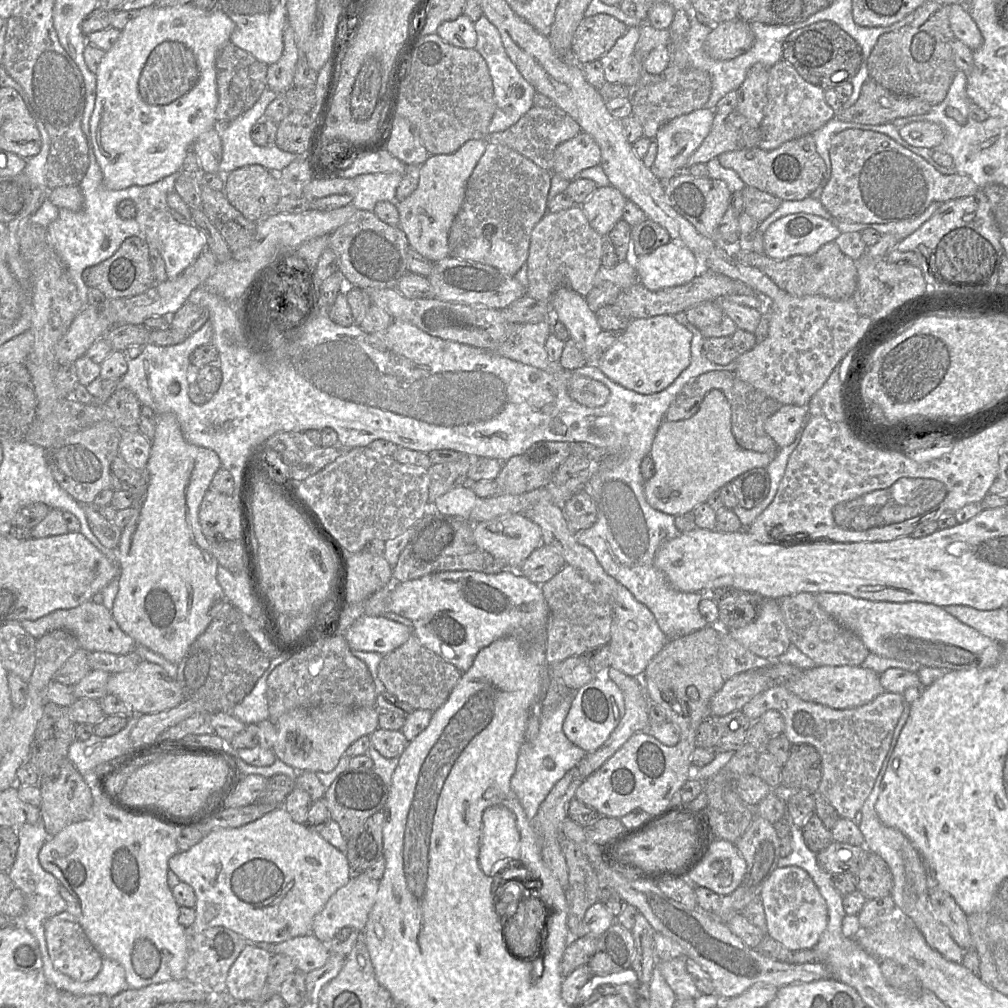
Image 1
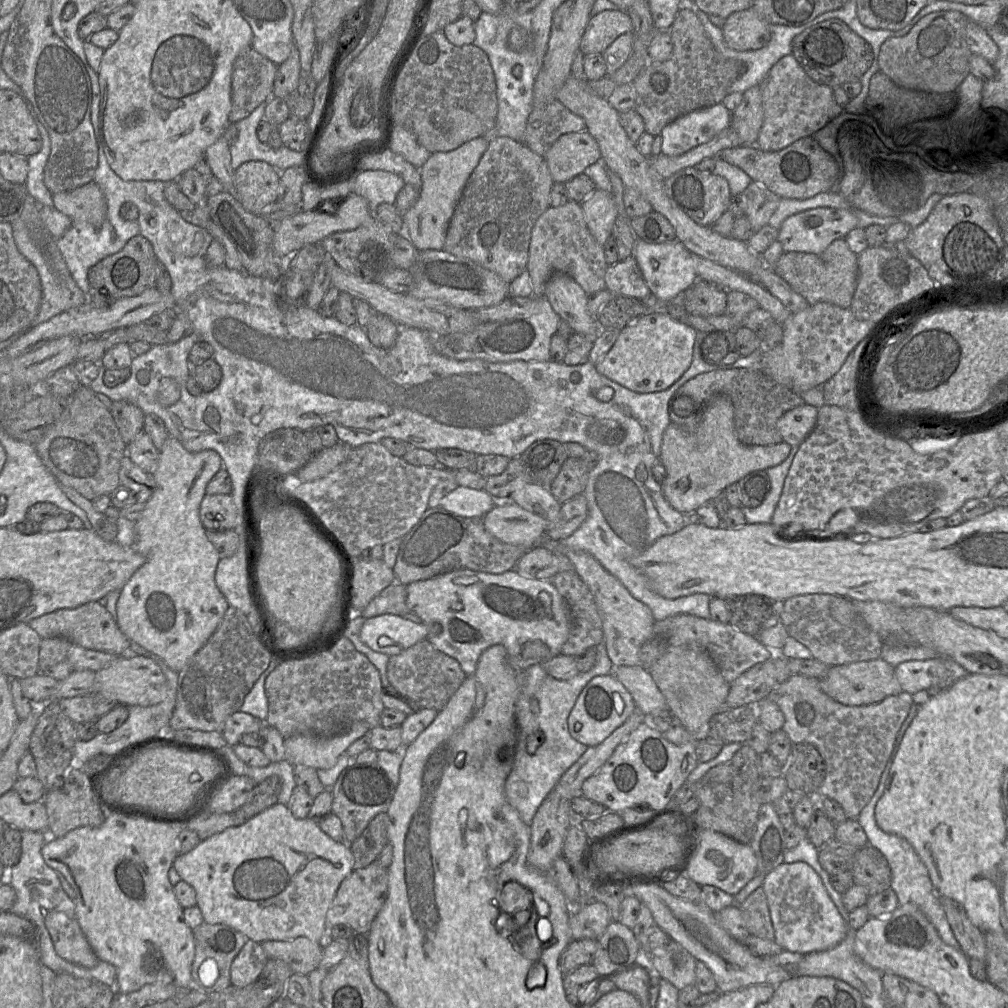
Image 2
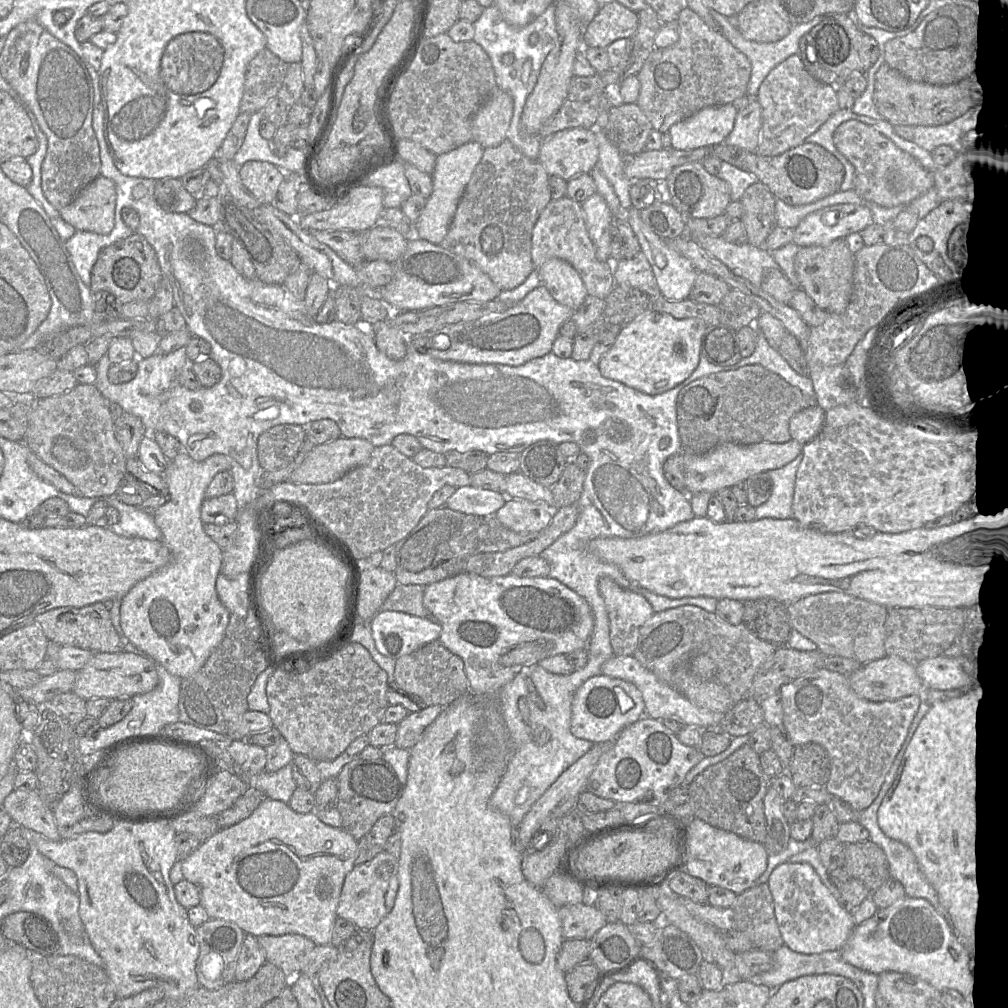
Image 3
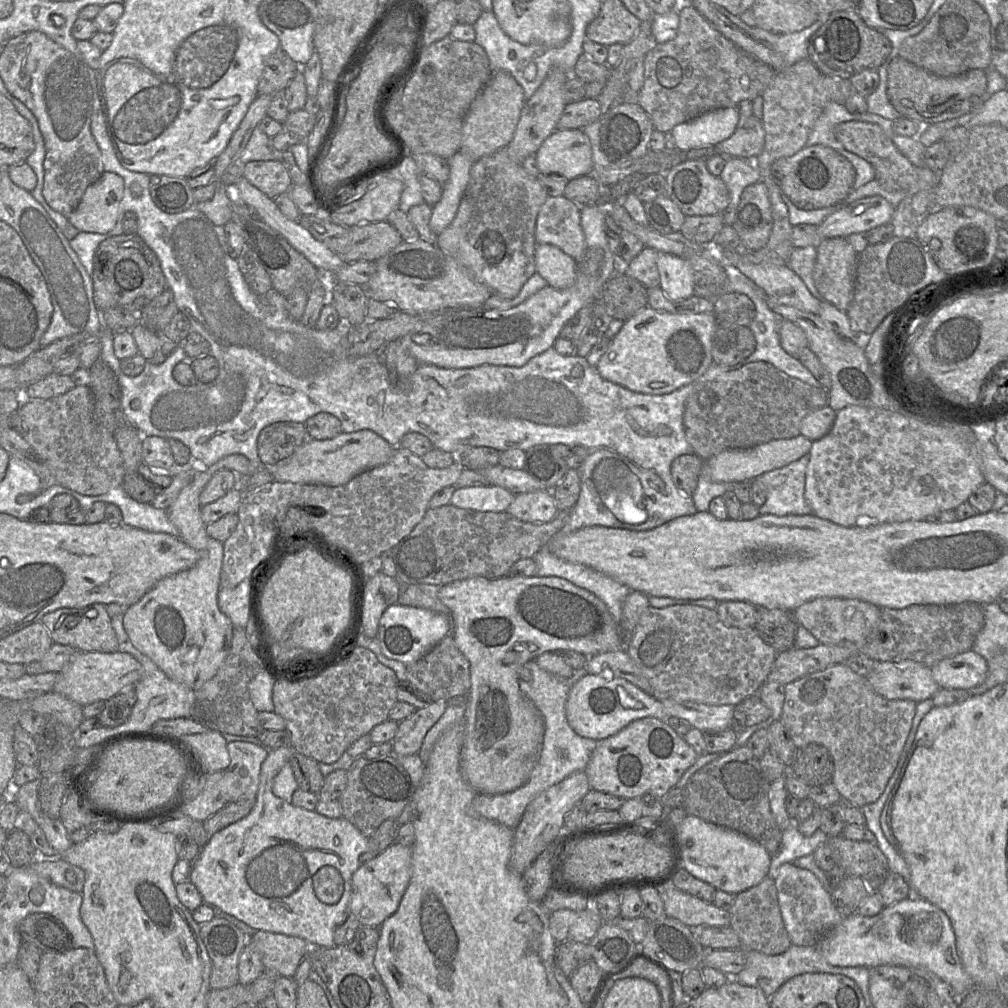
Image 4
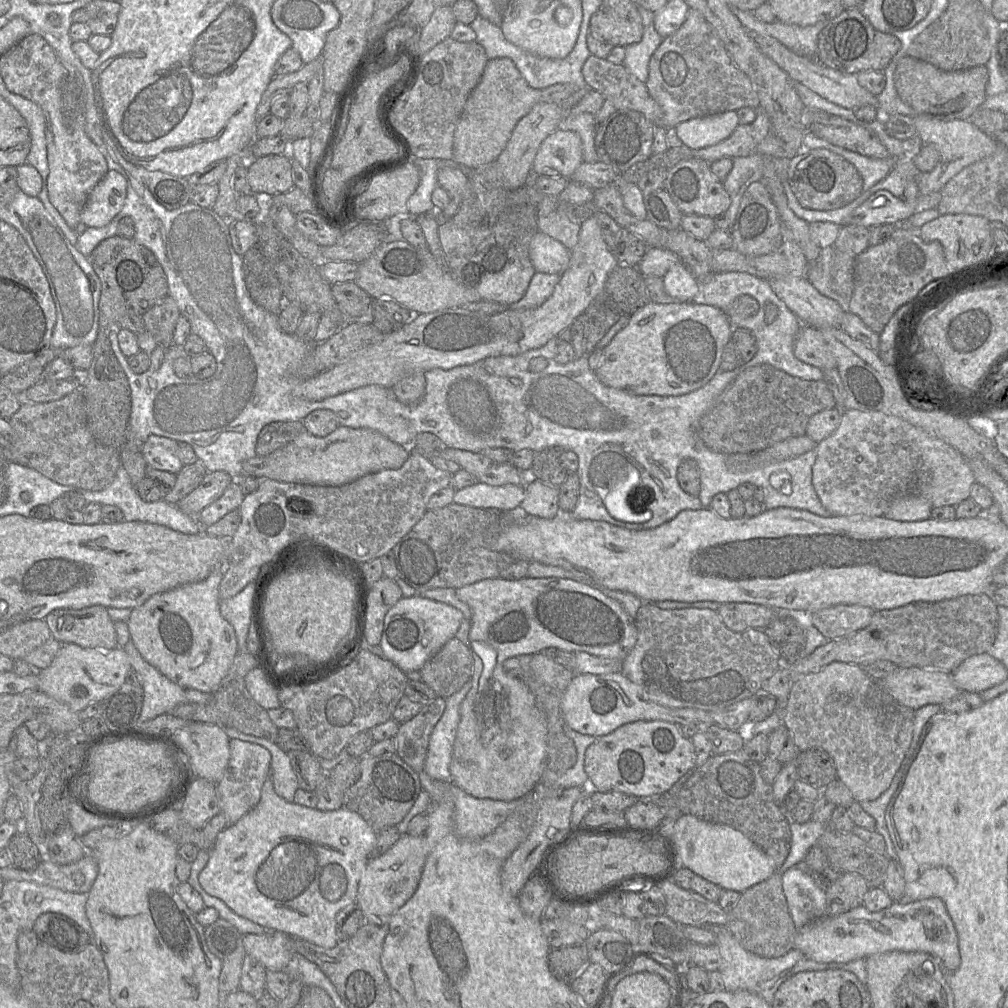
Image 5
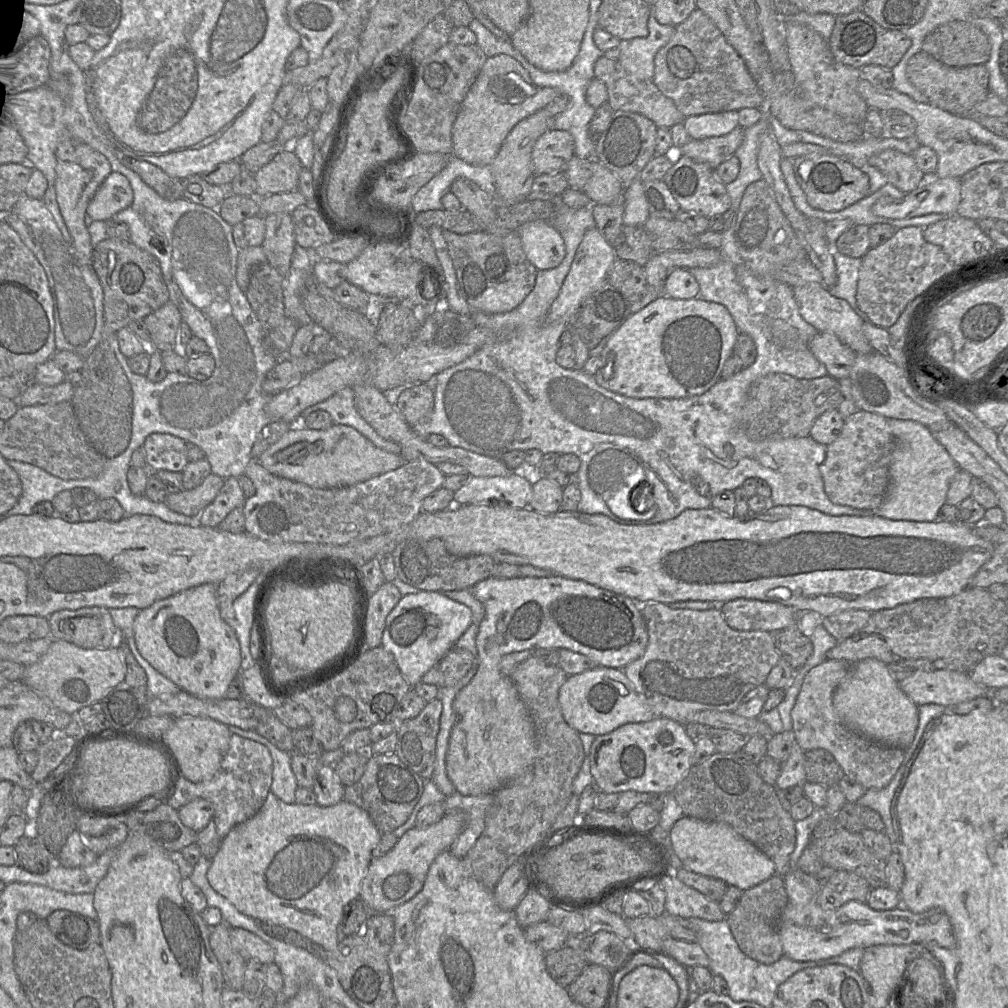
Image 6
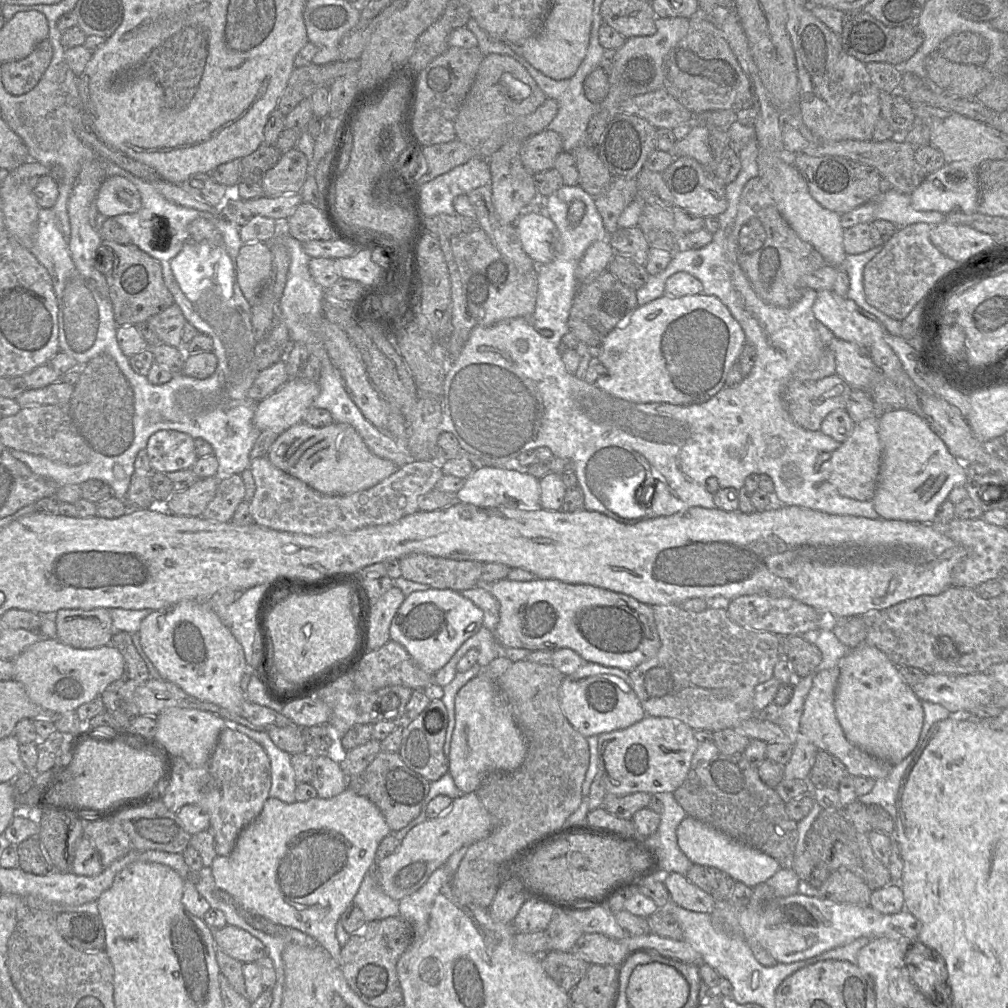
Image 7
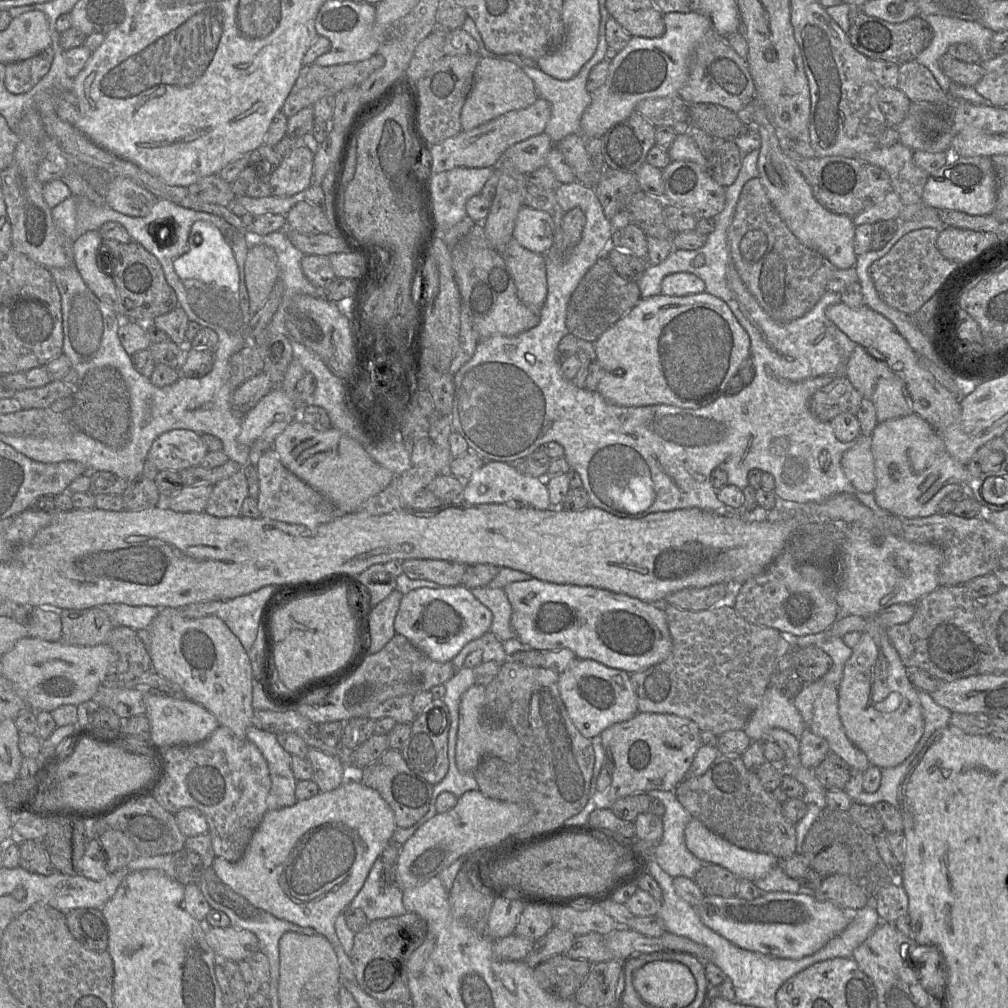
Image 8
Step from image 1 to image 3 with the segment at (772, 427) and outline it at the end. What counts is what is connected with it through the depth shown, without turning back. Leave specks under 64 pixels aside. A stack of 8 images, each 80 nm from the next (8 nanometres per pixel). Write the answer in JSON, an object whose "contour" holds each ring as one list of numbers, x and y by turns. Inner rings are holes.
{"contour":[[819,406,801,410,793,415,789,422,791,439,805,445,822,430,826,411]]}

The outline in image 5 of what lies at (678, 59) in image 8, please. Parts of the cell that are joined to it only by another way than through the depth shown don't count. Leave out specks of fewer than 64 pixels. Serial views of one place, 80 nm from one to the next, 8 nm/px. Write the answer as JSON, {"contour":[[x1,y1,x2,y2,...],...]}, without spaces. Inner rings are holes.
{"contour":[[638,5,642,18,643,36,641,41,625,47,623,65,639,81,645,83,649,75,649,61,652,54,659,47,663,38,655,29,655,13]]}

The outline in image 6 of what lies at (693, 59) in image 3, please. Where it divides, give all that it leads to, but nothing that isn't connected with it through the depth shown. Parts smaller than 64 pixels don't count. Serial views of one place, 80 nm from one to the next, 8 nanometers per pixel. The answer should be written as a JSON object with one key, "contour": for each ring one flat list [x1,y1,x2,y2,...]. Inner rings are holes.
{"contour":[[699,9,694,10,683,23,676,27,669,42,656,53,652,82,663,95,675,103,686,118,707,113,739,111,743,108,760,109,764,103,764,97,742,58,710,18]]}

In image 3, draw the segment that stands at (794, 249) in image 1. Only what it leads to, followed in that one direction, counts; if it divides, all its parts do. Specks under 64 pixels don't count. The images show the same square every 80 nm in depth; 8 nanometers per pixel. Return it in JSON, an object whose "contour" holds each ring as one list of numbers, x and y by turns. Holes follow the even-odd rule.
{"contour":[[866,203,828,206,801,220,794,228,792,243,801,248,826,246,873,223,871,206]]}

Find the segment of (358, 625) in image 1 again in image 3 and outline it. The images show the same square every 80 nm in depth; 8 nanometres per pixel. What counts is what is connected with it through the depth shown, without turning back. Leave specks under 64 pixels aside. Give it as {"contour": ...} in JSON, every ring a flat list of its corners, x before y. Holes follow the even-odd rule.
{"contour":[[399,611,378,612,370,627,377,650,394,660,439,640,442,631,433,617,421,618]]}

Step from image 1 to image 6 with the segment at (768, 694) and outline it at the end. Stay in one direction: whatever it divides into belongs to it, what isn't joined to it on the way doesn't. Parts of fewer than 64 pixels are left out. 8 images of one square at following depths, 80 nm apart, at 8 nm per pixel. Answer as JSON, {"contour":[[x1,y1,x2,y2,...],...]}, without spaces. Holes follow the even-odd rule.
{"contour":[[825,660,805,675,791,711,796,744,804,751,825,749,841,766,845,777,861,784,866,790,886,787,901,766,905,749,883,746,849,729,839,720,833,706,833,694,846,676,851,664,841,660]]}

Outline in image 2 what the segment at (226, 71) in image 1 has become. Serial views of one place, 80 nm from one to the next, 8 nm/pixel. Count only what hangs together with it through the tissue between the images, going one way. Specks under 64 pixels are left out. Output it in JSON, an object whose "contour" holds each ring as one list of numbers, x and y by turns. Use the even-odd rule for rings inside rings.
{"contour":[[251,47,238,55,232,70,230,123,246,118,271,96,278,66]]}

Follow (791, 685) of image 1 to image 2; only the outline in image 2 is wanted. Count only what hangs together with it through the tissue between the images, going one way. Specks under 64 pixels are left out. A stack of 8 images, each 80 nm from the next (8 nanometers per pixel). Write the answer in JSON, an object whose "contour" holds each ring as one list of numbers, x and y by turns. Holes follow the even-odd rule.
{"contour":[[880,658,832,666,820,679,820,688,833,700,847,706,874,704,903,691,895,676,894,667]]}

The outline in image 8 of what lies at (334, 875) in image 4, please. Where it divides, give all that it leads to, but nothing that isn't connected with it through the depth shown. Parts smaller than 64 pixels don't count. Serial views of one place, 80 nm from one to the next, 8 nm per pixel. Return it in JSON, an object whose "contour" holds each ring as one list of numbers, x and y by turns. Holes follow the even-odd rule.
{"contour":[[344,782,334,790,297,800,293,806,268,810,242,858,230,862,215,856,211,867,222,883,257,909,298,926,311,927,326,937,336,953,342,978,357,983,350,957,337,937,335,920,350,906,396,829,393,810,376,790,361,782]]}

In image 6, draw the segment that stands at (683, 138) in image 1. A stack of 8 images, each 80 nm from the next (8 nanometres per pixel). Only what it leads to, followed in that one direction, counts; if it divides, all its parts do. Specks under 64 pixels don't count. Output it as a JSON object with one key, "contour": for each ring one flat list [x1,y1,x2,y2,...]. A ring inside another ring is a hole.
{"contour":[[738,111,694,115,685,118,683,125,691,139,723,136,739,127]]}

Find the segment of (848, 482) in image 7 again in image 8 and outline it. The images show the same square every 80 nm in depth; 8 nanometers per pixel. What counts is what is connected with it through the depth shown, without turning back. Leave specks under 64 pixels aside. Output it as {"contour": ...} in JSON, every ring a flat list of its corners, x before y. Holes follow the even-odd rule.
{"contour":[[861,436,841,460,843,472,853,487,864,493,874,491,876,484,871,436]]}

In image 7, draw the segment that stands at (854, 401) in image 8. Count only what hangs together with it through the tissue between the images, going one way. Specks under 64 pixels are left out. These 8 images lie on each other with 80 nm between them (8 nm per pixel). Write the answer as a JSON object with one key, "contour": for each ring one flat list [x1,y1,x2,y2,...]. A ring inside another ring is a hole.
{"contour":[[840,376,815,381,790,381,783,402,793,421,800,427,817,431,831,412,845,409,852,388]]}

